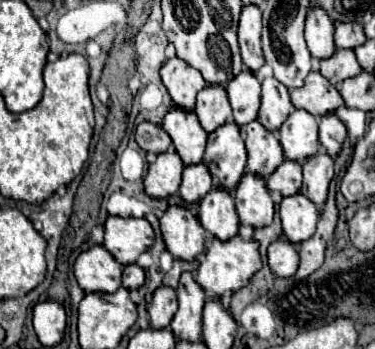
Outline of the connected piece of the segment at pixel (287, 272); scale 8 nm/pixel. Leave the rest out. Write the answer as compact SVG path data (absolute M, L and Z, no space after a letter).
M281 235L279 239L275 239L269 245L269 265L271 265L271 271L277 277L291 277L291 275L295 275L295 271L299 267L299 247L297 245L291 245L291 241L287 241L287 237Z

